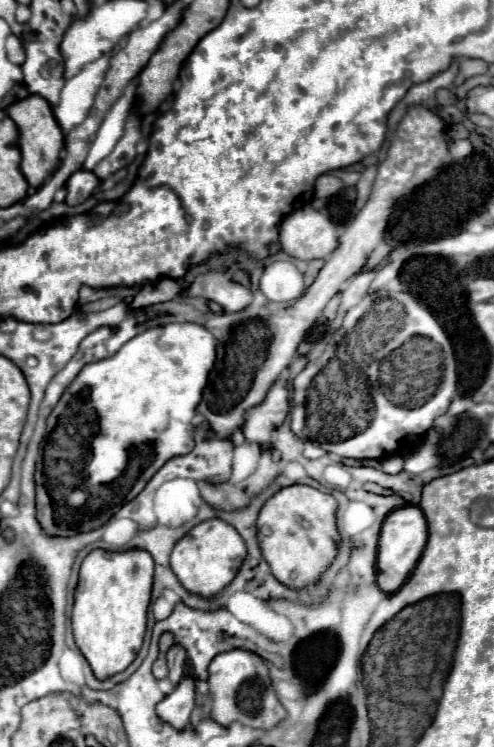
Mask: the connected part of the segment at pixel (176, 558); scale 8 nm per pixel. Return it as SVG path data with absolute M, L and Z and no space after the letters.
M220 518L204 520L196 524L184 538L180 538L170 554L170 564L178 580L188 592L200 596L214 596L232 582L242 560L246 556L246 544L234 526Z

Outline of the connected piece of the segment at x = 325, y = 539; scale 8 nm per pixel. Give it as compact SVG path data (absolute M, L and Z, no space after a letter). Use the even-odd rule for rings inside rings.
M304 484L280 488L260 508L256 530L262 556L270 564L272 574L288 588L314 584L332 564L340 540L336 530L336 508L338 502L332 494Z

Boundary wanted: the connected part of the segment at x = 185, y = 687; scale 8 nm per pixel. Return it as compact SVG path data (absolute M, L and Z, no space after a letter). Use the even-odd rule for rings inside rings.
M186 676L170 696L166 696L158 706L156 706L156 714L168 722L170 726L174 726L176 730L184 730L190 722L190 714L194 710L194 702L196 702L196 694L194 694L194 680L190 676Z

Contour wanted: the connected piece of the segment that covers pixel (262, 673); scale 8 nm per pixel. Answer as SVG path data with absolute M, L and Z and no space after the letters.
M230 650L218 654L208 666L208 686L212 700L208 716L220 726L240 722L250 728L270 730L286 718L286 710L278 702L272 682L268 678L268 668L264 664L256 664L254 656L246 650Z

